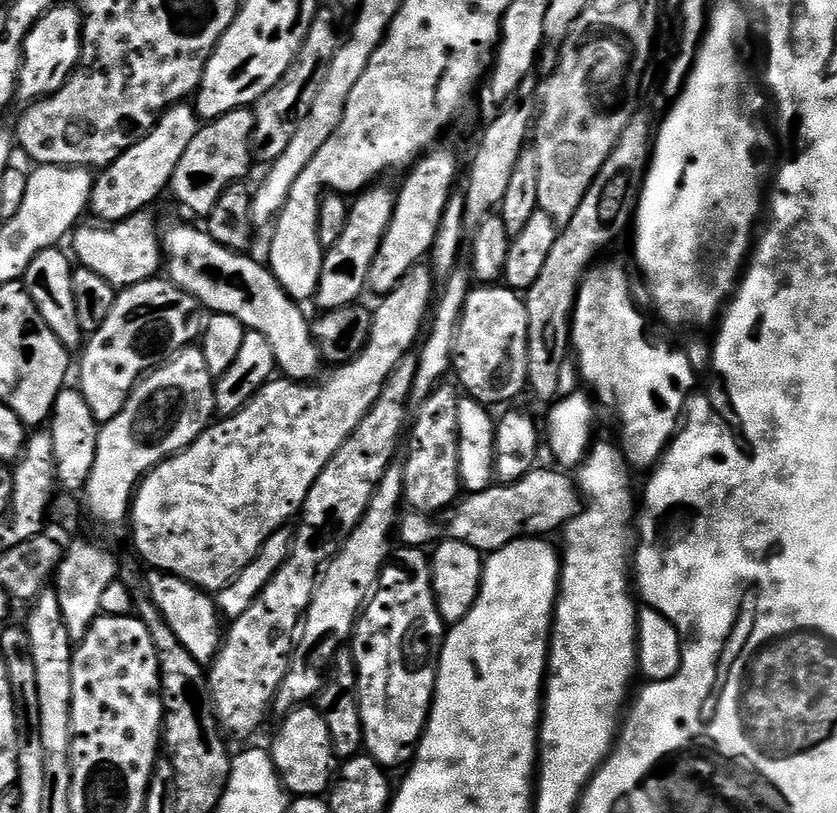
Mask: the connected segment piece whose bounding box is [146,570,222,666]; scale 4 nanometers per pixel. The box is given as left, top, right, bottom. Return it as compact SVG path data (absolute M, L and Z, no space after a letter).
M149 571L146 576L148 593L156 609L162 614L166 626L174 630L178 642L186 646L186 650L197 662L205 666L211 665L222 643L222 617L216 601L203 588L196 588L177 576L168 572Z

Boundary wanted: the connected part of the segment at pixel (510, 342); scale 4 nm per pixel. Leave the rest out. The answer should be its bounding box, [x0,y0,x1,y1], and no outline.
[453,284,529,406]

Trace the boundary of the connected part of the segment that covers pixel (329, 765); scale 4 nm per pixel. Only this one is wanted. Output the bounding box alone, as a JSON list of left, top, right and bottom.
[270,706,338,797]

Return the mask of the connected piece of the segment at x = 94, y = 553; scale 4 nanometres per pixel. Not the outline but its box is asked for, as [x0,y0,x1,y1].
[54,540,118,642]

